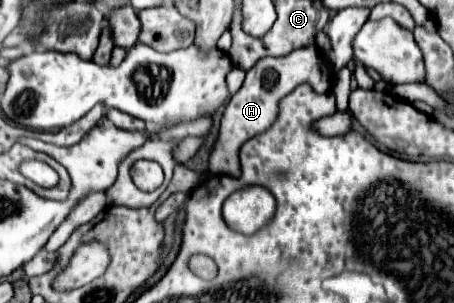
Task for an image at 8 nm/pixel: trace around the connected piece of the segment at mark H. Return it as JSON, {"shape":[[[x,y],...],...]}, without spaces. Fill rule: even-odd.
{"shape":[[[316,45],[294,49],[292,53],[284,57],[260,59],[246,73],[244,85],[240,87],[238,93],[232,95],[222,115],[220,135],[209,156],[209,172],[214,175],[238,177],[240,175],[240,161],[238,161],[240,147],[254,135],[260,135],[274,125],[274,121],[278,119],[280,99],[284,99],[288,93],[292,93],[292,89],[296,89],[302,83],[308,83],[316,93],[328,93],[332,87],[332,71],[328,69],[324,53],[320,53]]]}

